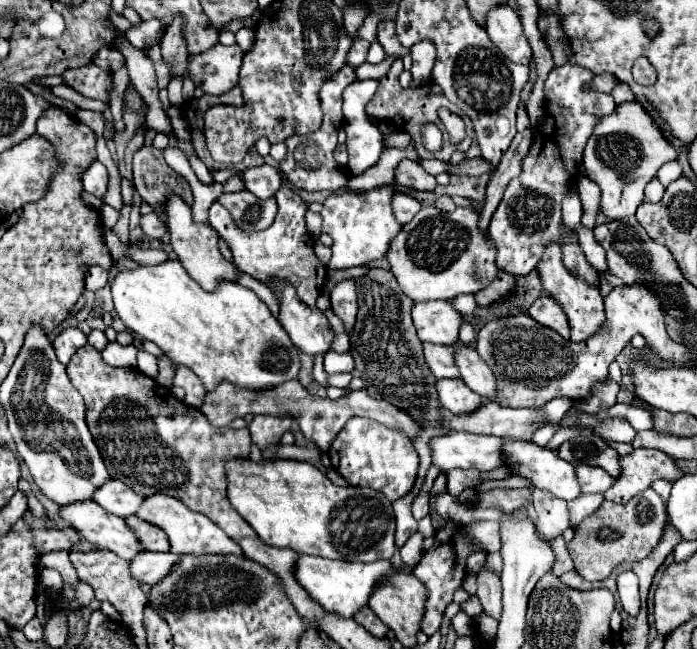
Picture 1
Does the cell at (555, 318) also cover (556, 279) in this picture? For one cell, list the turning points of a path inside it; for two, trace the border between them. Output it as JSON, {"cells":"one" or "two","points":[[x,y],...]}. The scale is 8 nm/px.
{"cells":"two","points":[[547,294],[550,294],[559,303],[561,310],[564,310],[564,313],[568,316],[569,326],[571,327],[571,337],[569,338],[569,340]]}

